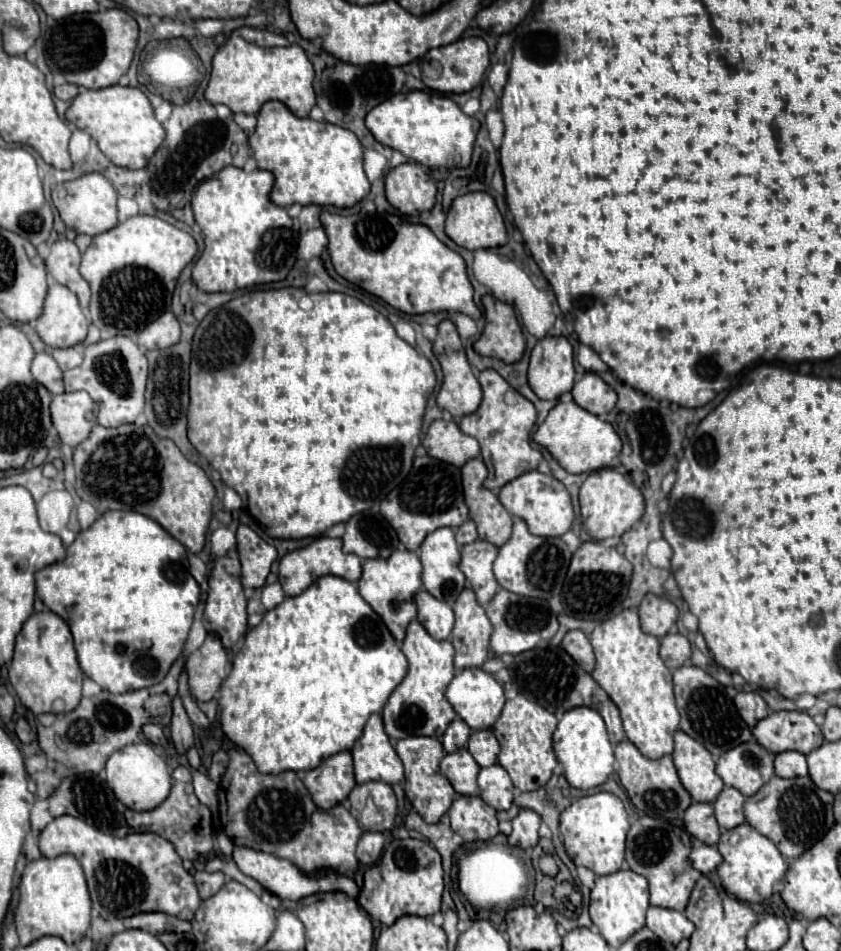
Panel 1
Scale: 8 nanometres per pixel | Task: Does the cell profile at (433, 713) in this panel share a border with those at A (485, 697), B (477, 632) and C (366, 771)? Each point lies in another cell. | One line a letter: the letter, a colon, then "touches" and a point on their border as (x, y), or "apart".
A: touches (446, 697)
B: touches (454, 654)
C: touches (384, 729)

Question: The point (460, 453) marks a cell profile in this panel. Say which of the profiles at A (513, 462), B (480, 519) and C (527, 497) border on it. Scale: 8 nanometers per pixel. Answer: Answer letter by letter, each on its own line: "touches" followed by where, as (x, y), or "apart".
A: touches (470, 436)
B: touches (469, 460)
C: apart

